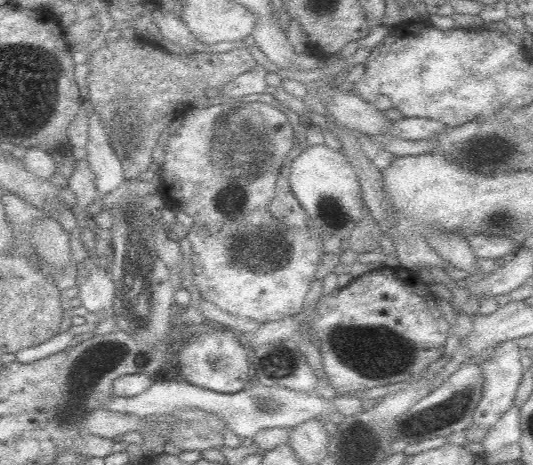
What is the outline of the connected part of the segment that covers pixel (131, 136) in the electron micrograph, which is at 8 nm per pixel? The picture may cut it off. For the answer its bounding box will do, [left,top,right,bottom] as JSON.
[85,29,255,180]

